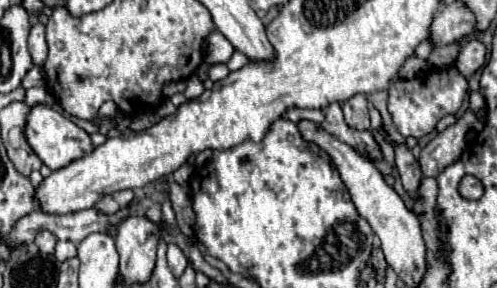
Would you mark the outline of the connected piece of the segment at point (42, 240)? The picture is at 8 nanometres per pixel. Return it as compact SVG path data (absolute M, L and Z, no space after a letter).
M42 231L42 233L38 233L38 237L36 237L34 243L38 245L40 253L52 255L54 253L54 245L56 245L56 237L50 231Z

